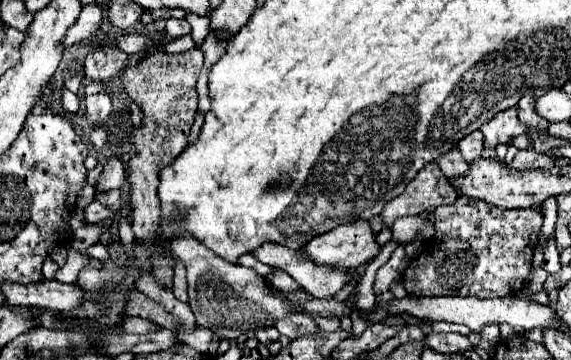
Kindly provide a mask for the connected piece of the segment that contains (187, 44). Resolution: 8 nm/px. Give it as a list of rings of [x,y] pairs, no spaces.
[[[183,36],[183,38],[177,38],[177,40],[169,40],[165,42],[163,46],[163,52],[169,52],[169,54],[177,54],[177,52],[183,52],[183,50],[189,50],[189,48],[195,48],[195,42],[191,36]]]

